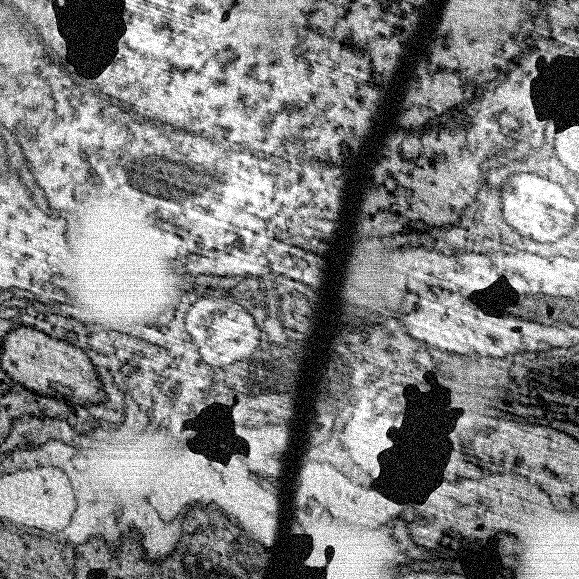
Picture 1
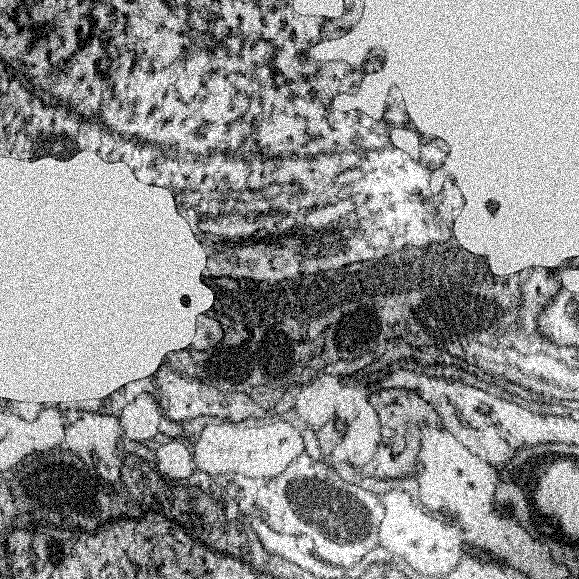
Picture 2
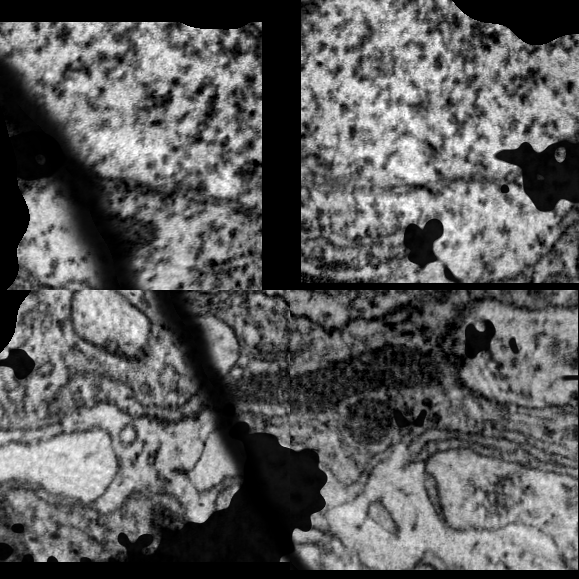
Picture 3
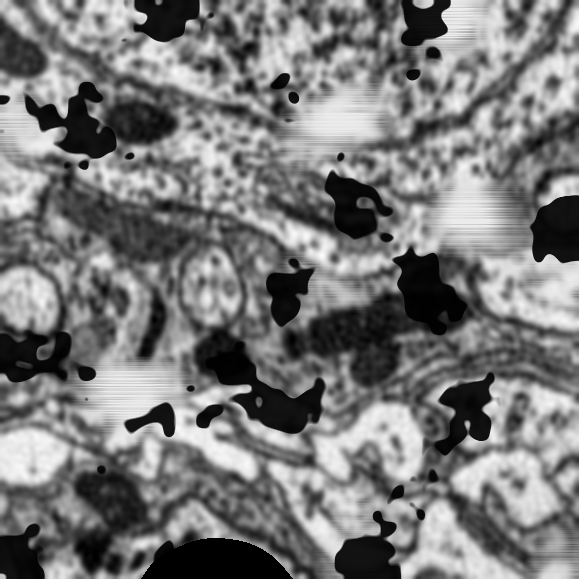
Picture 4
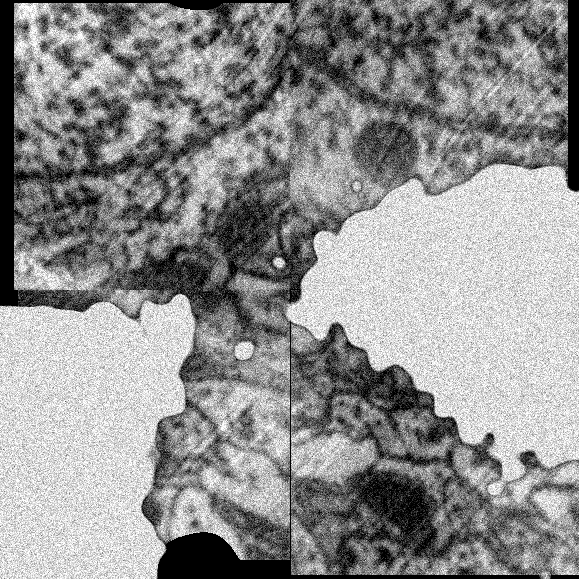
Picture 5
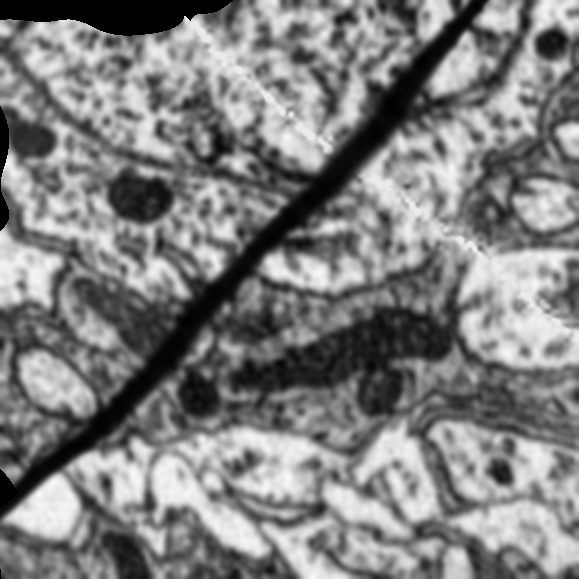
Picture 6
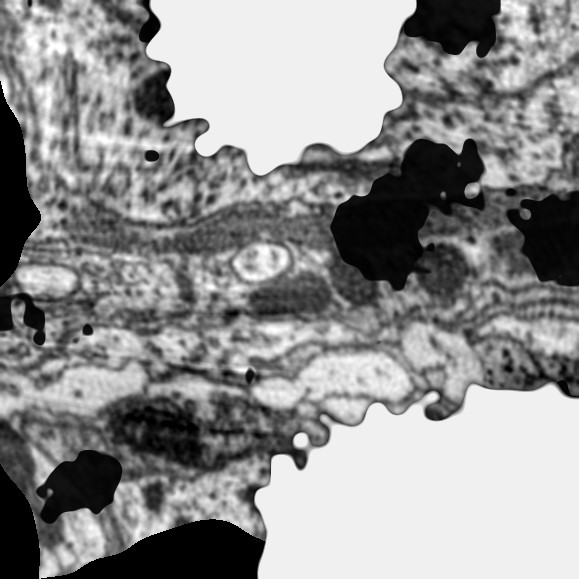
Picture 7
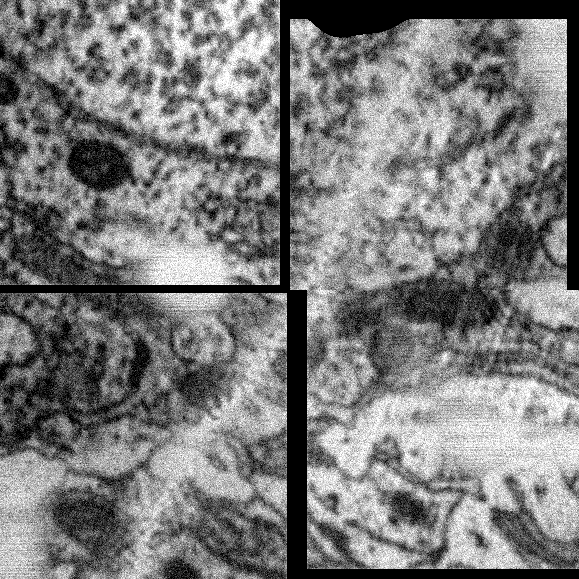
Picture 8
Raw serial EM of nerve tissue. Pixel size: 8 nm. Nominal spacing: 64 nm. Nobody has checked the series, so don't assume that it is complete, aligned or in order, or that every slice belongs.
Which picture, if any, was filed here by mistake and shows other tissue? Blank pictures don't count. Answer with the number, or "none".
none

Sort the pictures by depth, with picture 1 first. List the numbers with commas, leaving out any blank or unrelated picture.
1, 3, 6, 4, 8, 5, 7, 2

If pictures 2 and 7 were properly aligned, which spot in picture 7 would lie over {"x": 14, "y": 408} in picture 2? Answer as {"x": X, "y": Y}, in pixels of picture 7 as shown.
{"x": 94, "y": 357}

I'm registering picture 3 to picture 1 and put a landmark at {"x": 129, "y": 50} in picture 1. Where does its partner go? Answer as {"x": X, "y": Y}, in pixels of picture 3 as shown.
{"x": 105, "y": 102}

